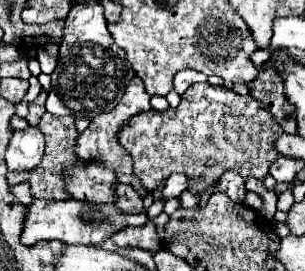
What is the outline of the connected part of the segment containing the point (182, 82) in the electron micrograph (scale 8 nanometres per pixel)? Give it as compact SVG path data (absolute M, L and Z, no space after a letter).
M182 69L180 73L174 75L174 89L182 95L190 85L194 85L198 81L206 81L206 79L208 77L202 75L202 73L198 73L196 69Z

